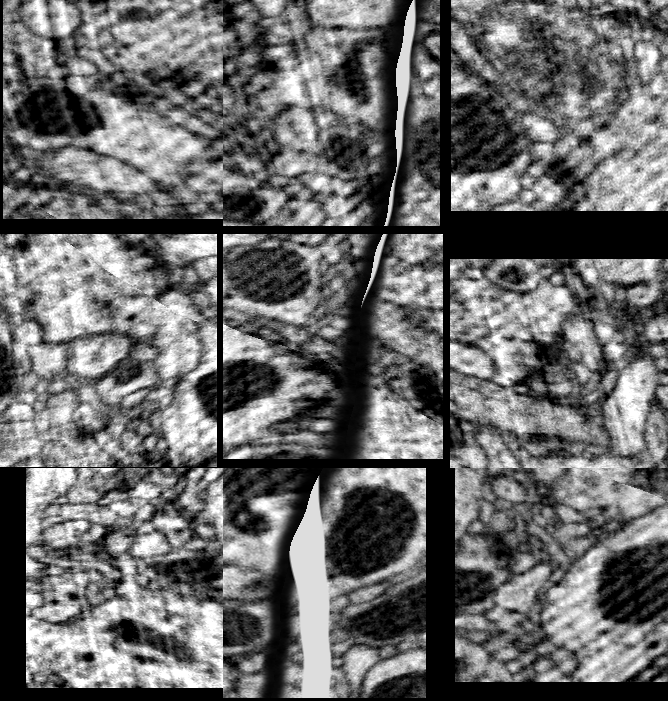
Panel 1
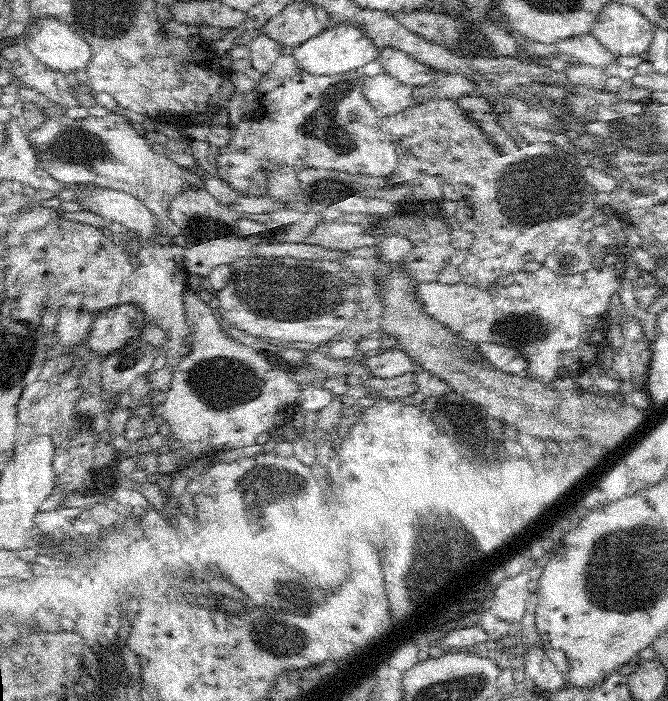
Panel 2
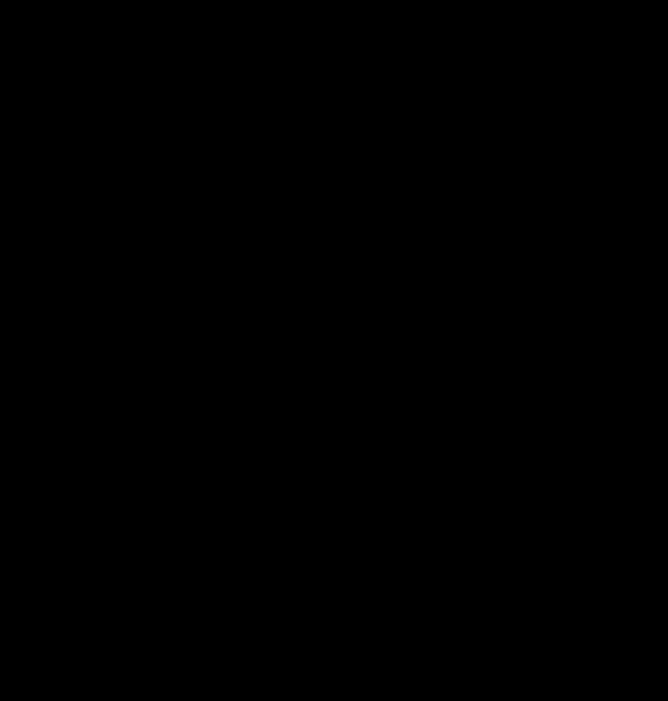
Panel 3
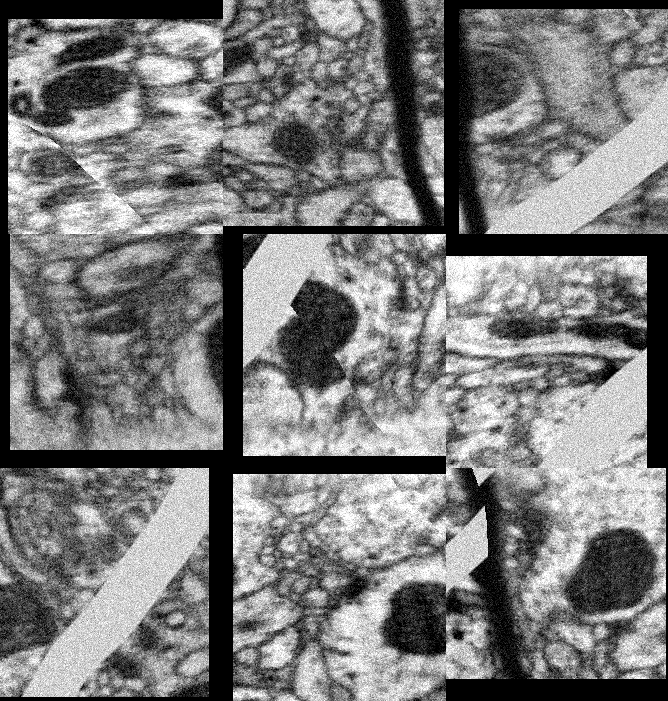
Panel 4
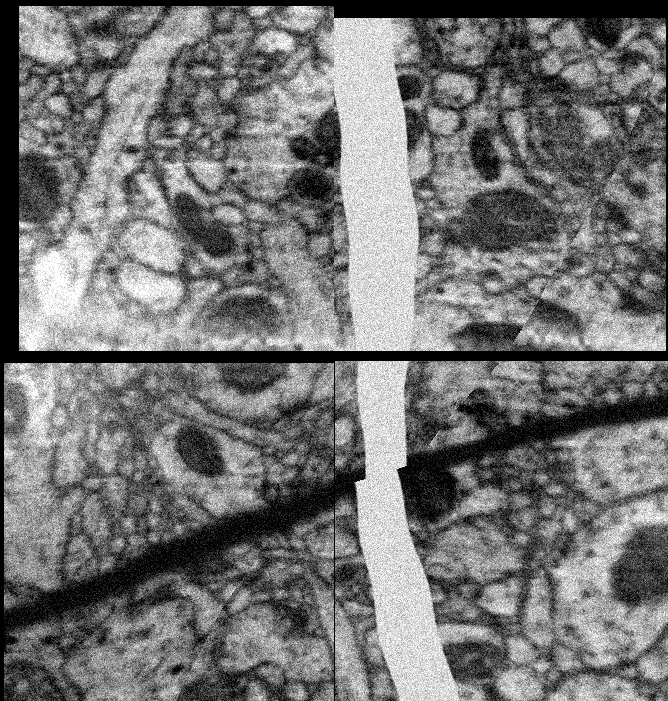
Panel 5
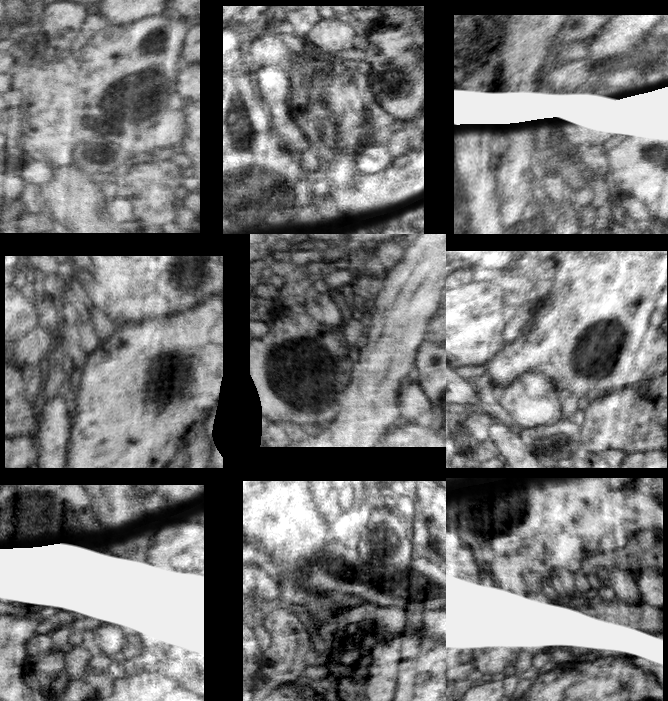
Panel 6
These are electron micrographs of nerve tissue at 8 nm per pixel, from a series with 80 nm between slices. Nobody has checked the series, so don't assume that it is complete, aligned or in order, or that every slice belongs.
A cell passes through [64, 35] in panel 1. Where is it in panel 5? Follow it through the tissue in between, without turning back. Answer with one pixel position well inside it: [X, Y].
[45, 35]

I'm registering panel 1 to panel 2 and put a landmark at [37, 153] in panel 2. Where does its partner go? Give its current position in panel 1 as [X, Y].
[14, 119]

